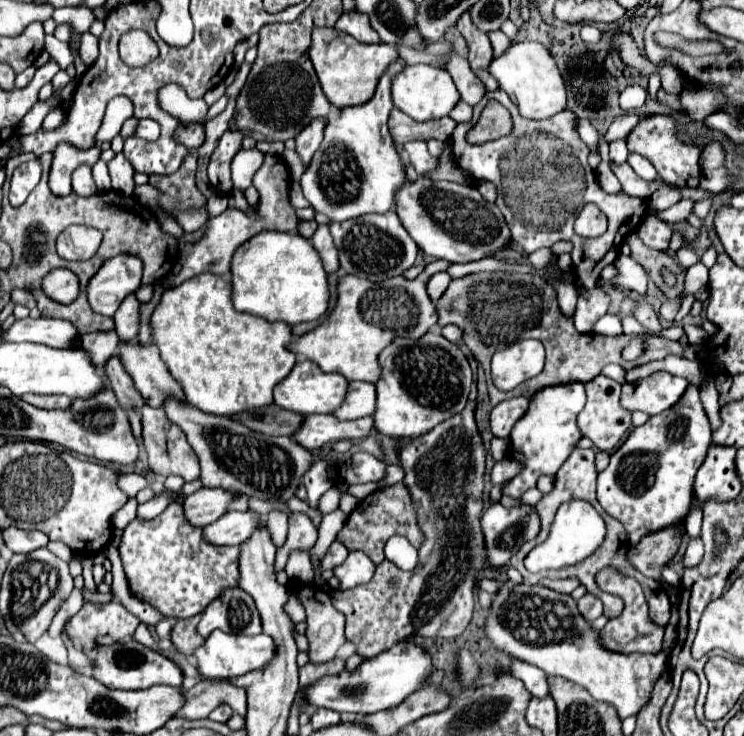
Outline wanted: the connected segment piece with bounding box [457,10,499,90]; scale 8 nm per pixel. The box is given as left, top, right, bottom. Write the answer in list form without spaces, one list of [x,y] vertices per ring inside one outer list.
[[[467,10],[467,14],[461,14],[461,18],[457,20],[457,30],[465,36],[465,40],[469,44],[469,64],[471,64],[471,70],[485,84],[487,90],[497,90],[499,84],[487,70],[489,62],[493,58],[491,42],[489,42],[485,32],[481,32],[481,30],[477,30],[477,26],[473,26],[469,10]]]

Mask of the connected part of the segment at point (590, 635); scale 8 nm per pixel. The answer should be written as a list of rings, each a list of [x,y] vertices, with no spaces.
[[[503,582],[501,590],[493,598],[493,606],[487,616],[487,636],[505,654],[511,654],[511,656],[517,656],[519,660],[535,664],[541,670],[545,670],[549,676],[561,676],[565,680],[571,680],[571,682],[583,686],[597,702],[607,702],[611,706],[615,706],[617,716],[621,720],[641,712],[645,702],[649,702],[649,694],[651,694],[657,678],[667,668],[665,652],[659,652],[659,654],[615,654],[615,652],[605,650],[599,642],[599,632],[591,630],[591,624],[579,614],[575,600],[567,594],[553,592],[539,584],[531,586],[531,584]]]

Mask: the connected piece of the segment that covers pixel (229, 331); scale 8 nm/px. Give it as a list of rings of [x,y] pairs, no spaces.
[[[213,274],[193,276],[181,286],[165,290],[149,322],[151,338],[161,352],[161,360],[167,364],[169,372],[181,382],[187,402],[201,412],[233,416],[247,408],[271,404],[273,386],[279,384],[297,362],[295,354],[285,348],[293,340],[291,328],[285,322],[265,322],[263,318],[237,312],[231,302],[231,284]]]

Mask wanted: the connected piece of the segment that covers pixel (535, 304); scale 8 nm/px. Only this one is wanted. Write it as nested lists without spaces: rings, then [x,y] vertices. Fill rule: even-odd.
[[[477,272],[469,274],[459,280],[451,280],[449,288],[445,294],[439,298],[435,304],[437,308],[437,324],[447,326],[455,324],[463,332],[463,340],[467,348],[473,352],[473,356],[483,364],[485,374],[487,374],[487,386],[489,386],[489,398],[491,404],[497,406],[503,400],[515,398],[515,396],[525,396],[531,398],[535,392],[547,386],[557,386],[557,384],[567,384],[567,382],[589,382],[599,374],[599,370],[605,364],[619,364],[625,370],[631,370],[636,366],[641,366],[651,360],[661,360],[667,354],[679,354],[689,360],[697,360],[701,356],[701,346],[683,346],[679,342],[671,342],[665,338],[655,338],[655,336],[645,336],[647,342],[647,352],[633,362],[623,360],[621,352],[627,346],[627,342],[633,336],[621,334],[621,336],[599,336],[599,334],[581,334],[575,330],[573,320],[563,316],[559,306],[557,306],[557,292],[553,290],[551,284],[547,284],[543,278],[535,274],[511,274],[511,272]],[[521,338],[537,338],[543,342],[547,360],[543,372],[529,382],[523,382],[517,390],[511,392],[501,392],[493,386],[491,380],[491,356],[505,348],[511,346],[513,342]]]

